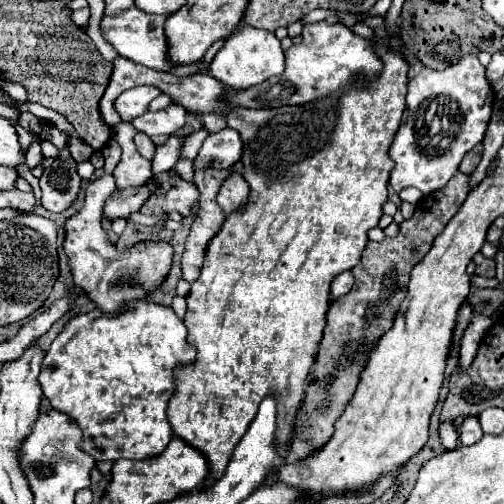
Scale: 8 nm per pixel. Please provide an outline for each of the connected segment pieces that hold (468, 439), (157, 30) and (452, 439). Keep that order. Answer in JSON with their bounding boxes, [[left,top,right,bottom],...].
[[461,418,483,446],[101,6,175,72],[439,422,457,450]]

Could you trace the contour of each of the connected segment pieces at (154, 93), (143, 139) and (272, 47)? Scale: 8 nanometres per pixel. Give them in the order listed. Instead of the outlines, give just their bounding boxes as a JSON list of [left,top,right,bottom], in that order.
[[115,86,161,122],[133,132,155,158],[209,26,285,90]]

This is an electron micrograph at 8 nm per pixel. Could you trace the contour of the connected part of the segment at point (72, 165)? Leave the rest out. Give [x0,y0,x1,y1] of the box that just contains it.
[39,128,81,212]

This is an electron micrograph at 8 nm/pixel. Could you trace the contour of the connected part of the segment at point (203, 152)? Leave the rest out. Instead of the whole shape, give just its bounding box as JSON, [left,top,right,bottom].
[193,128,243,168]

